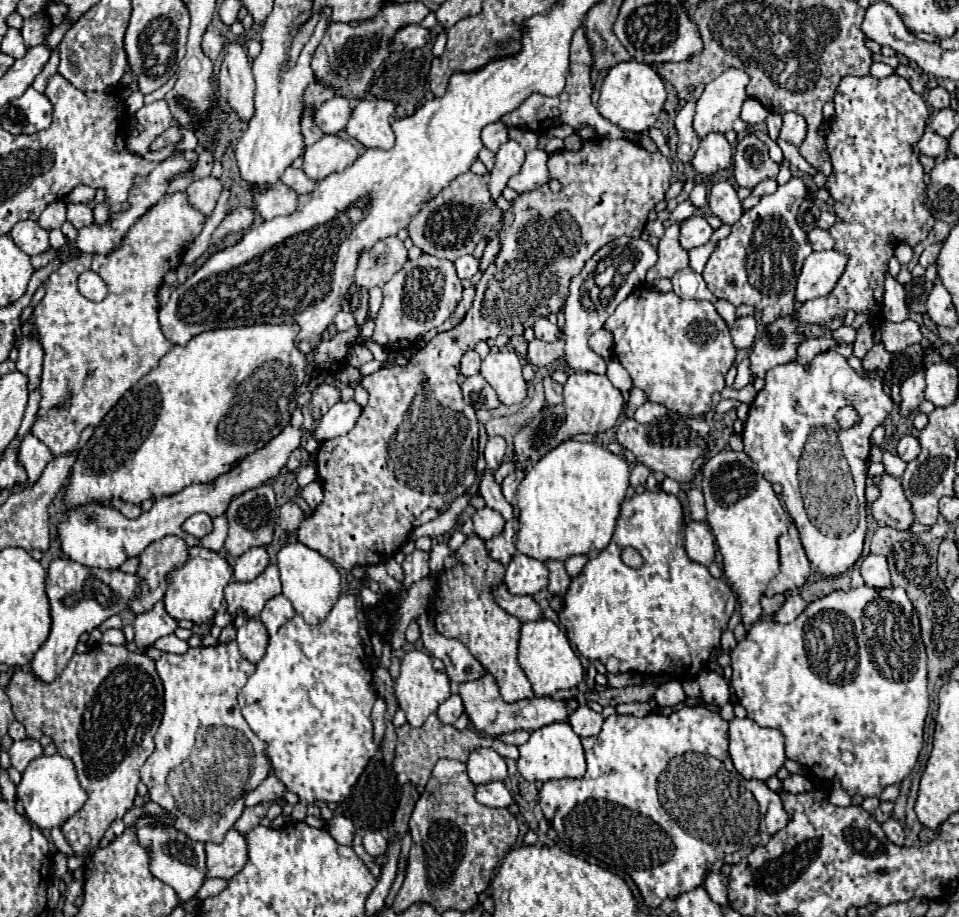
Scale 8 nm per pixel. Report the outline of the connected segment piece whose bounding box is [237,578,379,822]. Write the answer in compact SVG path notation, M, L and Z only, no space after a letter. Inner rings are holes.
M367 578L347 582L345 592L341 592L323 624L309 626L299 614L283 624L277 634L271 636L265 656L257 662L255 674L237 696L241 714L249 728L267 744L265 756L271 762L273 776L277 776L289 792L299 796L299 802L291 814L295 822L305 820L307 806L313 802L347 800L367 762L379 754L377 746L373 744L373 724L369 716L375 702L372 667L363 652L357 620L357 592L361 592L365 586Z

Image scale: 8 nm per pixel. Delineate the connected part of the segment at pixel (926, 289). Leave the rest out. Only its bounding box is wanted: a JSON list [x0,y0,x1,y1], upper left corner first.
[905,278,935,314]

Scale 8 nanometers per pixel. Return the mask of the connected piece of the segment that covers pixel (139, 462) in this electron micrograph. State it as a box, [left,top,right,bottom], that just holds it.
[65,324,305,506]

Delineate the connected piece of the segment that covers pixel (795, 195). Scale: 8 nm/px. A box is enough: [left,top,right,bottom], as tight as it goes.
[703,178,813,324]

